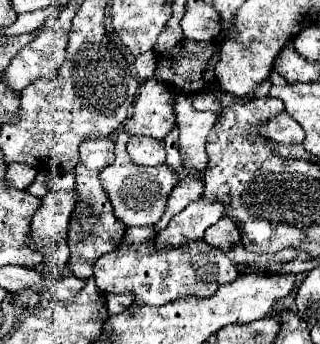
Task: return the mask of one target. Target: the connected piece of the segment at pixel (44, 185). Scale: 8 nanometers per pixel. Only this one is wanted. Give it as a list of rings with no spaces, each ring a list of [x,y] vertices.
[[[38,173],[36,175],[36,179],[30,183],[30,187],[28,187],[28,191],[32,193],[32,195],[38,195],[38,197],[44,197],[48,191],[50,191],[50,187],[48,187],[48,177],[44,175],[44,173]]]

